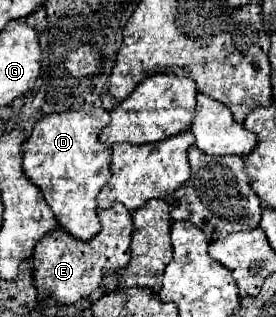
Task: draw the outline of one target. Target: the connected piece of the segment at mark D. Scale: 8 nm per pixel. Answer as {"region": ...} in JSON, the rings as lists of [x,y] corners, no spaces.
{"region":[[[83,106],[81,110],[41,118],[35,124],[33,134],[23,142],[23,174],[41,188],[59,226],[83,242],[91,240],[101,230],[95,198],[111,178],[111,146],[99,142],[101,128],[107,124],[109,112],[105,108]]]}

